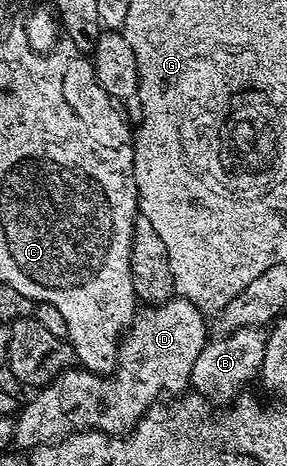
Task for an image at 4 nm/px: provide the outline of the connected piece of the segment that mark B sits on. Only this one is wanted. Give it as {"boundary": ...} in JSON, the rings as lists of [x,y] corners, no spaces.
{"boundary":[[[261,326],[237,327],[229,330],[226,336],[218,339],[211,338],[198,355],[198,360],[191,370],[189,384],[197,393],[205,398],[233,400],[252,379],[257,378],[260,372],[262,360],[265,356],[268,331]]]}

